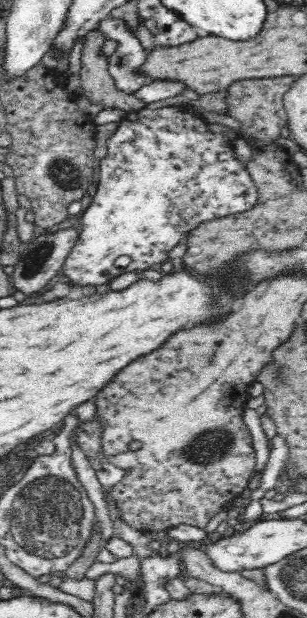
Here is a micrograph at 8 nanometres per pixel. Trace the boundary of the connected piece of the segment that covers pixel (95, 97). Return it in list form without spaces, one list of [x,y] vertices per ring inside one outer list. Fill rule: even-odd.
[[[95,28],[86,33],[83,36],[83,39],[84,41],[81,50],[79,71],[82,95],[86,96],[86,98],[89,98],[92,101],[103,102],[106,108],[122,108],[122,110],[125,110],[126,112],[144,109],[147,105],[144,101],[138,99],[136,96],[124,94],[115,88],[112,75],[108,70],[109,56],[102,53],[102,46],[104,46],[104,42],[107,41],[106,35],[102,34],[100,29]]]

